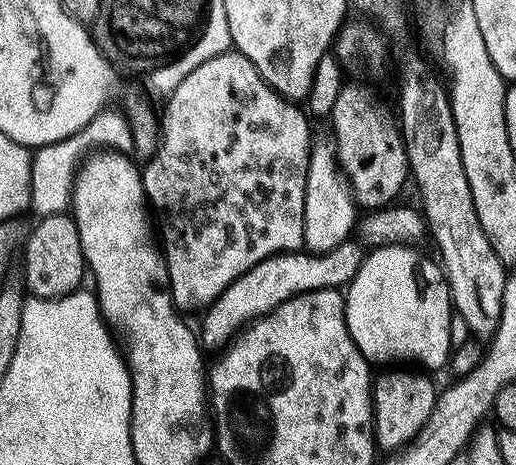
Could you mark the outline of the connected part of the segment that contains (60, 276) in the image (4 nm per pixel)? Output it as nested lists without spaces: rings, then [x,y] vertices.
[[[63,213],[63,214],[57,214],[57,215],[43,215],[41,218],[37,220],[33,224],[33,227],[31,229],[31,233],[29,236],[27,236],[25,244],[24,244],[24,250],[26,250],[26,253],[22,257],[22,275],[21,278],[24,280],[24,287],[27,292],[33,298],[36,299],[62,299],[66,295],[70,295],[73,293],[73,291],[79,290],[83,286],[82,278],[87,278],[88,275],[88,268],[86,265],[86,258],[84,257],[84,249],[80,245],[80,229],[76,225],[76,221],[74,220],[73,214],[70,213]]]

